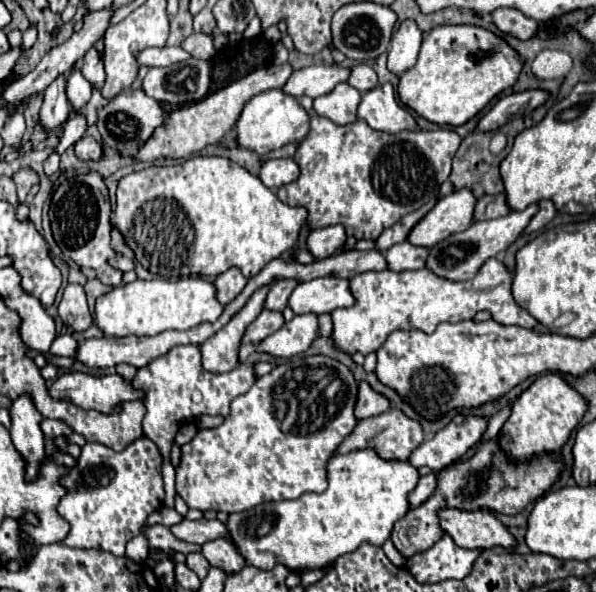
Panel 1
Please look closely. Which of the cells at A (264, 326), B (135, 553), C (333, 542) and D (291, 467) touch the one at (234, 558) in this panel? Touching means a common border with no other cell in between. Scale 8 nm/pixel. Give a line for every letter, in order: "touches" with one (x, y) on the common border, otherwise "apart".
A: apart
B: apart
C: touches (240, 552)
D: apart

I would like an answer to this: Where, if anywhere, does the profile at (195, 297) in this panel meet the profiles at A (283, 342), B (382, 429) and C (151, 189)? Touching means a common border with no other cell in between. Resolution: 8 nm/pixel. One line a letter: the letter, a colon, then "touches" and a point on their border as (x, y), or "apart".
A: apart
B: apart
C: touches (186, 275)

